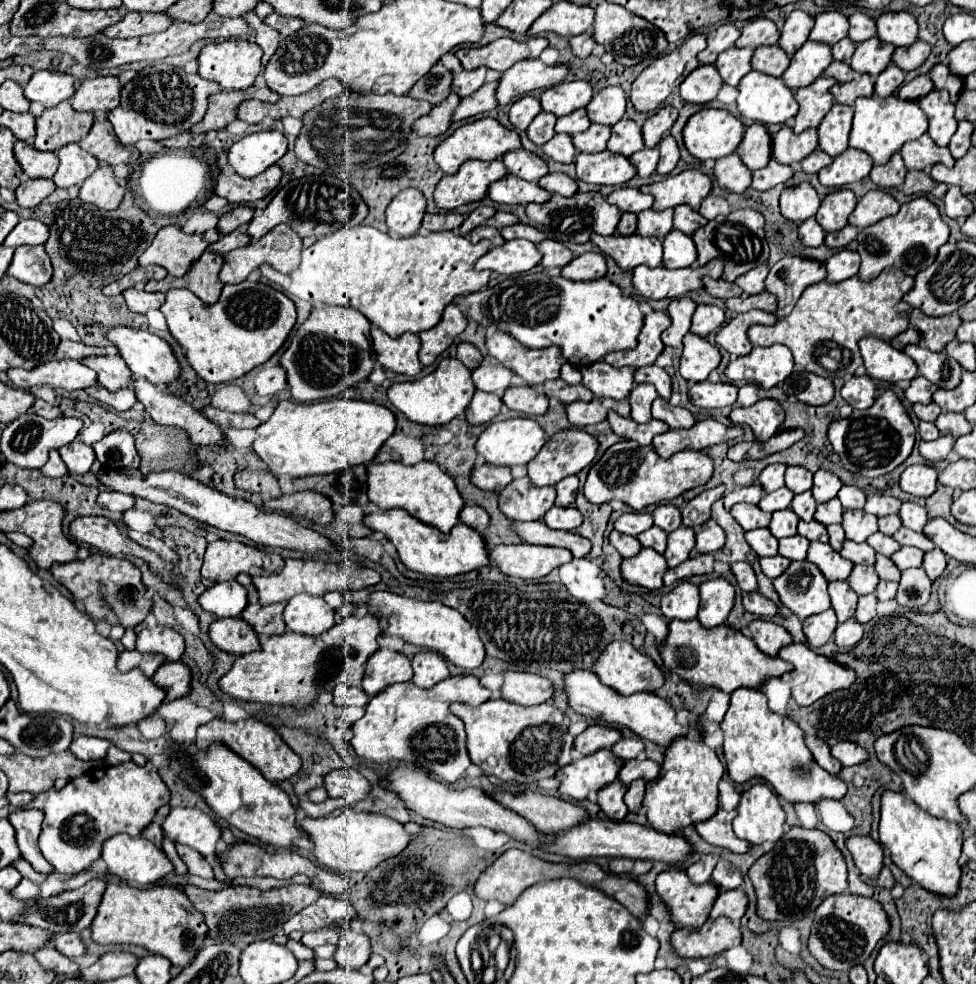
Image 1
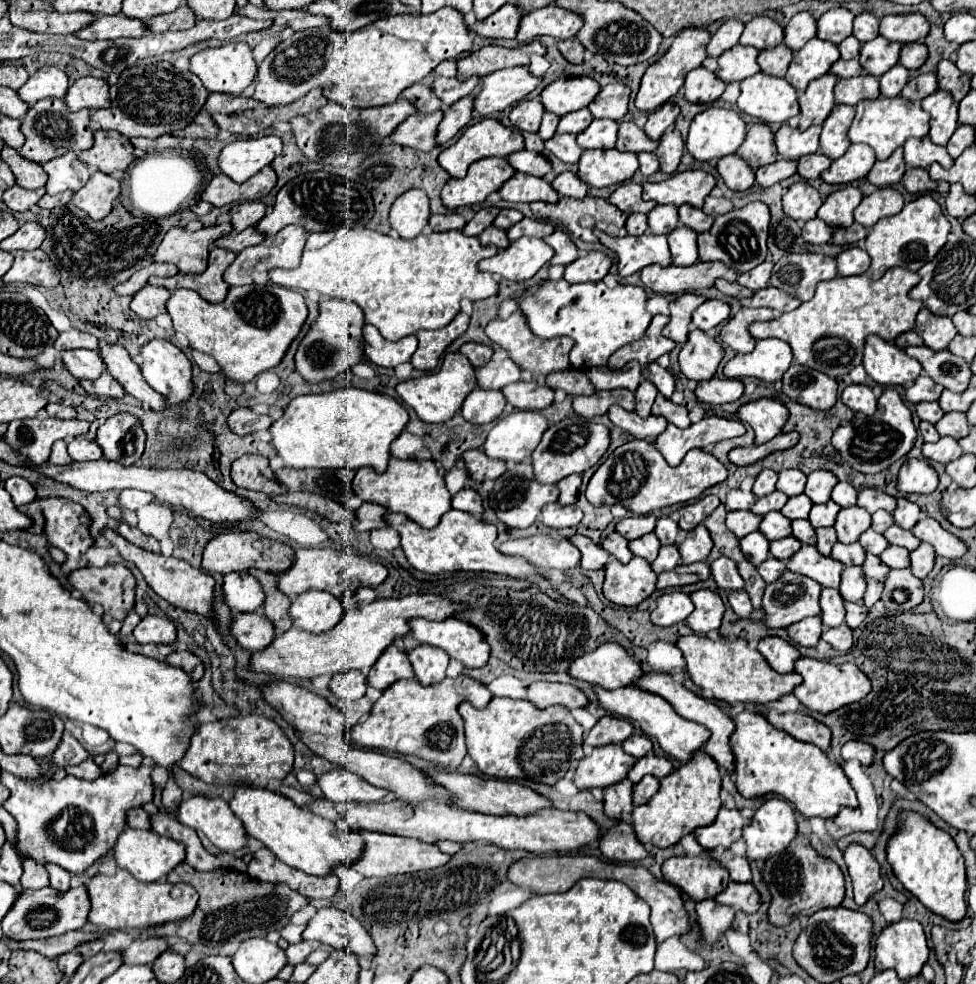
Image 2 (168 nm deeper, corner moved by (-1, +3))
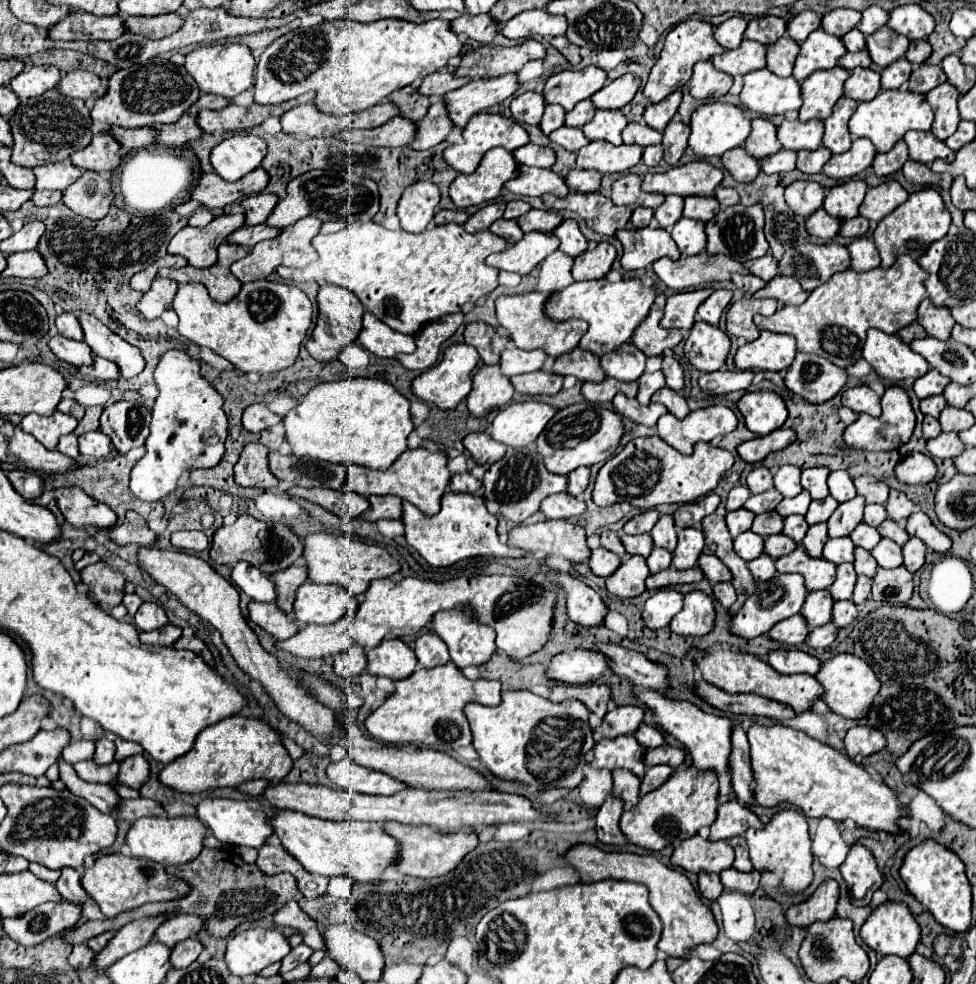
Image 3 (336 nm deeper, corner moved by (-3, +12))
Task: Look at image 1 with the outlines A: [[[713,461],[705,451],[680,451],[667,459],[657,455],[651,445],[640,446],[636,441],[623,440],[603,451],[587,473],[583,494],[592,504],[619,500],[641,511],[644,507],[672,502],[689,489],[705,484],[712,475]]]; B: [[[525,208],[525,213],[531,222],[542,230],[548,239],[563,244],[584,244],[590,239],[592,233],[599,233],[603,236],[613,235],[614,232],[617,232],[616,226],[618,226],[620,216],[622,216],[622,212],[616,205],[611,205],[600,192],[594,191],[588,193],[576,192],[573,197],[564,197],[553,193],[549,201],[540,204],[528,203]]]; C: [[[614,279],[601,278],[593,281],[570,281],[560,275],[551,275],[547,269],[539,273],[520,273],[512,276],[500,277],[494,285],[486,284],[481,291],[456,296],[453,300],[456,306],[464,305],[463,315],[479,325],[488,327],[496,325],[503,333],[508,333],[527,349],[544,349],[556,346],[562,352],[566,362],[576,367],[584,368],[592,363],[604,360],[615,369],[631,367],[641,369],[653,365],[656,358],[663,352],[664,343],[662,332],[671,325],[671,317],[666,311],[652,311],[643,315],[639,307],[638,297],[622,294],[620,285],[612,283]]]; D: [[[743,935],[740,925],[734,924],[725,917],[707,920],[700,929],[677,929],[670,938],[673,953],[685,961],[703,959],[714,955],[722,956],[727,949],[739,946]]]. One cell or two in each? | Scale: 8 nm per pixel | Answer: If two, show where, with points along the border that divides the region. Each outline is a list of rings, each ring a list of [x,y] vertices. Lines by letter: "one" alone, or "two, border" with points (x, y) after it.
A: one
B: one
C: two, border (645, 316), (637, 334), (636, 344), (632, 348), (612, 350), (603, 359)
D: one

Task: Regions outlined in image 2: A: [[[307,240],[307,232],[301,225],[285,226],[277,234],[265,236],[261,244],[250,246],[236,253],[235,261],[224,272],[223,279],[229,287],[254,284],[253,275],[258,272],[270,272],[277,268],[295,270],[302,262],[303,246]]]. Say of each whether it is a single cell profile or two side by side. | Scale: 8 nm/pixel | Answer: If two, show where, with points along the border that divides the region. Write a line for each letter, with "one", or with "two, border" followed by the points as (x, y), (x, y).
A: one

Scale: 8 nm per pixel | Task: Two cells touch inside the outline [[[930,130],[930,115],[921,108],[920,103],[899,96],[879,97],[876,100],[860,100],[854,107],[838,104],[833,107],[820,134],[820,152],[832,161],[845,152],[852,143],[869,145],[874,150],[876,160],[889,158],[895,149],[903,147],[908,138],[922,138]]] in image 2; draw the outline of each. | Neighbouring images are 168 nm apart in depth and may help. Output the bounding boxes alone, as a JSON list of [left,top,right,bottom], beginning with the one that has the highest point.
[[847,96,930,160],[820,103,855,161]]

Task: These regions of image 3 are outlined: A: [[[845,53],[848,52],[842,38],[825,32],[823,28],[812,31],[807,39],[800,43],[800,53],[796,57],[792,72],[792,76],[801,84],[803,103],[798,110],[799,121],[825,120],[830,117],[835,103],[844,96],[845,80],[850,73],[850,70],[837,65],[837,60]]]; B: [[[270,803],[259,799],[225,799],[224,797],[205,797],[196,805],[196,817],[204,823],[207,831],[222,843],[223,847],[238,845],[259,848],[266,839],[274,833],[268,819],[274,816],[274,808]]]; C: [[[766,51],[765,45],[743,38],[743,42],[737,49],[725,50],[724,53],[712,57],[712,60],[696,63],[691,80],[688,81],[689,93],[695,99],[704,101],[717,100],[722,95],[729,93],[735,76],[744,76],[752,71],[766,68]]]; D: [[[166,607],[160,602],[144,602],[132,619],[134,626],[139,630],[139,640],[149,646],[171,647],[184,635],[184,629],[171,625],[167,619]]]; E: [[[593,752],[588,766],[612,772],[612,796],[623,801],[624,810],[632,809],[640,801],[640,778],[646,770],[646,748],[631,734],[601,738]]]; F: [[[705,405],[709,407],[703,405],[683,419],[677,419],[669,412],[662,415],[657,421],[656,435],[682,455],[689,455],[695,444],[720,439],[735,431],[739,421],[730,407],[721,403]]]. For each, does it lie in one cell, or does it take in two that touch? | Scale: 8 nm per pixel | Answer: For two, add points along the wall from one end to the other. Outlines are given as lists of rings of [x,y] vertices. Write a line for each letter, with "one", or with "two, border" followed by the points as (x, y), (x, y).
A: two, border (836, 65), (815, 70), (801, 84)
B: one
C: two, border (712, 60), (711, 63), (716, 68), (733, 77)
D: two, border (169, 624), (154, 630), (139, 631)
E: two, border (611, 771), (615, 768), (624, 768), (630, 770), (639, 778)
F: one

